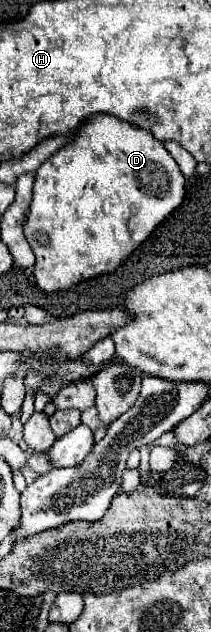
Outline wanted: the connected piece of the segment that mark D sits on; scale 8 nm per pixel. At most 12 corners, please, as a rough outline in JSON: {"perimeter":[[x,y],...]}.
{"perimeter":[[89,116],[35,172],[45,292],[113,272],[183,198],[159,140]]}

